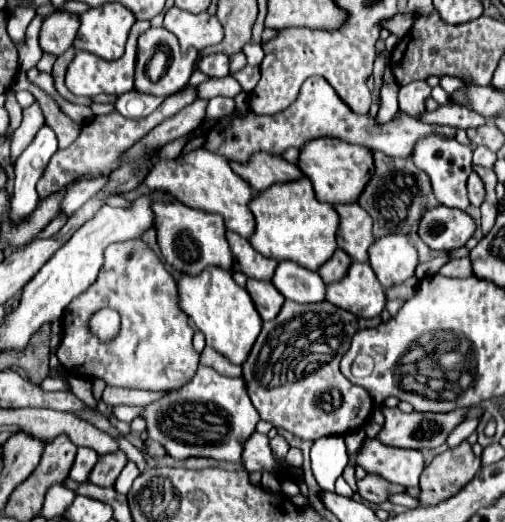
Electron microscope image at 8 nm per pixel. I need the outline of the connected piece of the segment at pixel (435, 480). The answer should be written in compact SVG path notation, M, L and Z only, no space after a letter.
M463 440L457 448L451 448L443 454L437 454L433 462L425 468L425 476L419 484L419 504L421 506L435 506L449 496L457 494L465 482L469 482L481 462L473 454L471 444Z

